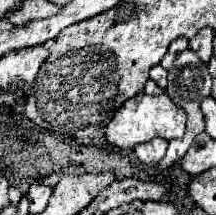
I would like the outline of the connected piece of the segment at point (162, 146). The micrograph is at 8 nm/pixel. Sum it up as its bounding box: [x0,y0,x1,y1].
[134,137,168,165]

